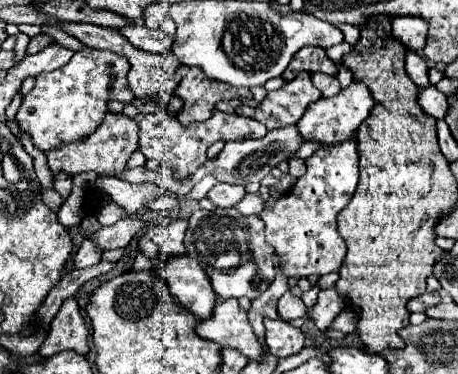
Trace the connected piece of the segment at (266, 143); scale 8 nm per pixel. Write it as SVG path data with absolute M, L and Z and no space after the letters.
M287 126L287 128L277 128L277 130L269 130L263 138L257 140L237 140L237 142L227 142L225 148L221 150L221 154L217 156L215 162L207 160L195 174L195 180L201 180L207 174L215 174L215 178L219 182L227 182L227 184L249 184L249 182L261 182L273 168L277 166L277 162L289 160L299 146L303 144L303 136L297 130L297 126Z

